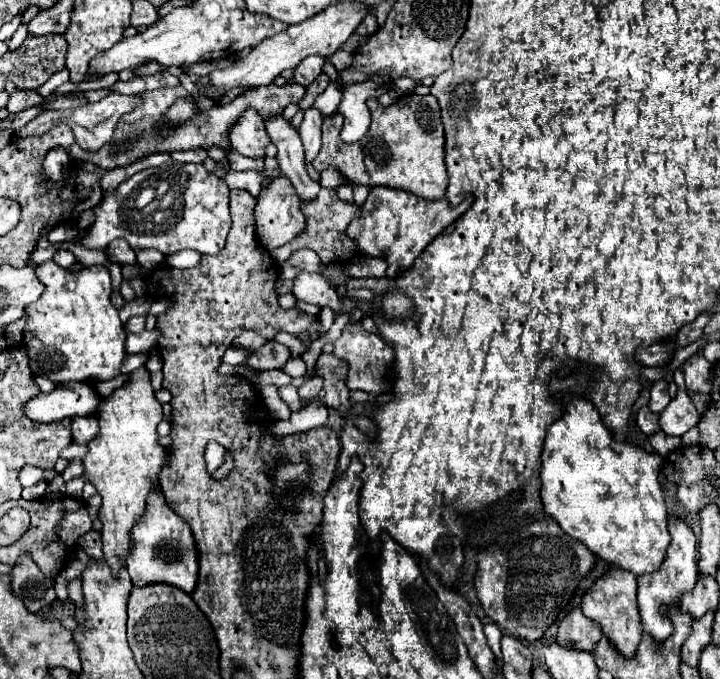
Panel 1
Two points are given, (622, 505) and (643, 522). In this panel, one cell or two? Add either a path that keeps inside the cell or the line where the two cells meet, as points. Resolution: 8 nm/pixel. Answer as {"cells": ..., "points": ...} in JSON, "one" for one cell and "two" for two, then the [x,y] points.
{"cells":"one","points":[[634,514]]}

